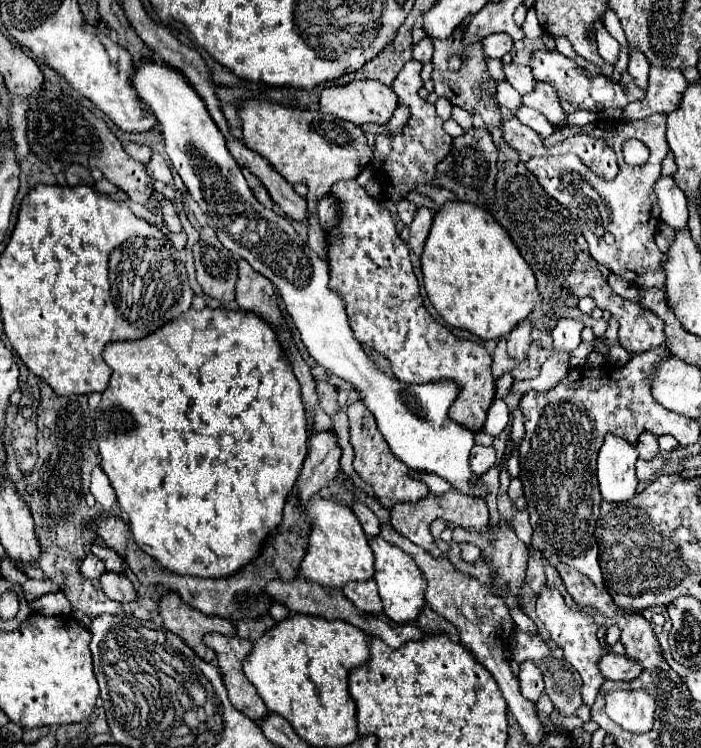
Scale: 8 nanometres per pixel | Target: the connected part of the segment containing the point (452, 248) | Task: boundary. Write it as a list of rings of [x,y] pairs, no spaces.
[[[447,201],[435,213],[429,241],[421,253],[423,285],[437,313],[451,325],[467,329],[481,339],[507,335],[519,321],[527,319],[539,301],[531,267],[493,219],[479,205]]]

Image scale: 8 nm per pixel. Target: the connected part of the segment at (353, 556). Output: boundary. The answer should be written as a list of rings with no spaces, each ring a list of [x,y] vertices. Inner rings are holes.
[[[313,497],[305,507],[305,517],[313,521],[313,529],[309,531],[307,553],[299,565],[301,577],[333,589],[341,589],[347,581],[367,581],[373,577],[375,571],[369,539],[365,537],[355,513],[347,505],[341,505],[333,499]]]

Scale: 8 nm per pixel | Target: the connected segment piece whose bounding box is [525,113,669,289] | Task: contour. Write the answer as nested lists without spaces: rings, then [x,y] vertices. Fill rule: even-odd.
[[[651,115],[641,121],[615,121],[613,127],[607,127],[605,123],[599,123],[599,137],[605,139],[611,147],[615,147],[615,153],[619,157],[619,175],[613,181],[603,181],[597,175],[593,175],[585,165],[575,161],[561,161],[551,159],[551,155],[545,157],[531,157],[525,165],[527,169],[539,179],[543,189],[551,193],[553,199],[557,199],[565,209],[569,209],[571,217],[581,227],[583,237],[589,243],[589,253],[593,259],[601,265],[607,265],[613,273],[623,277],[627,283],[639,287],[639,289],[663,289],[665,275],[661,269],[661,257],[649,259],[649,255],[655,257],[655,233],[659,227],[659,205],[657,197],[653,193],[653,183],[657,181],[661,173],[661,161],[667,155],[669,147],[665,141],[665,115]],[[627,139],[639,139],[643,141],[651,155],[645,165],[633,167],[623,161],[621,145]],[[609,257],[621,257],[621,261],[603,261]]]

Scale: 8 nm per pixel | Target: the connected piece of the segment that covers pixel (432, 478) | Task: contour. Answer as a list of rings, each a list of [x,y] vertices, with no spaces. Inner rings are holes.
[[[425,473],[425,475],[423,475],[423,481],[429,485],[429,491],[435,493],[435,495],[441,495],[441,493],[451,491],[449,483],[447,483],[443,477],[437,477],[437,475],[433,475],[433,473],[429,473],[429,475]]]

